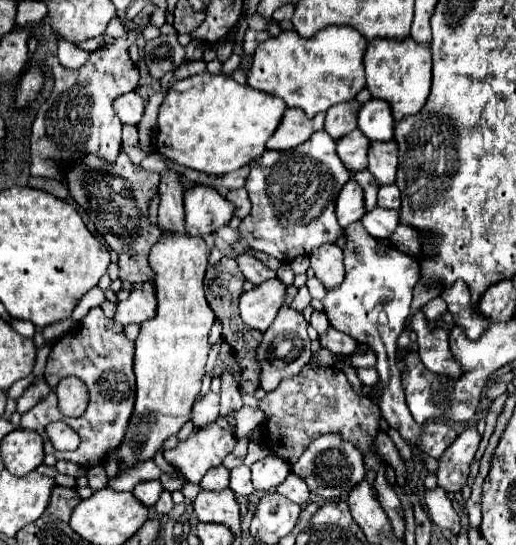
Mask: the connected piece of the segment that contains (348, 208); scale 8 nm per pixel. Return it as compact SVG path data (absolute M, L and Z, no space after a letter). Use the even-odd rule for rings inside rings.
M349 179L337 197L337 221L341 227L347 227L359 221L365 215L363 189L355 179Z

